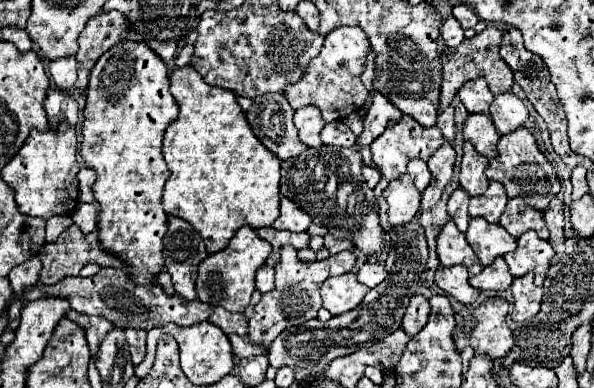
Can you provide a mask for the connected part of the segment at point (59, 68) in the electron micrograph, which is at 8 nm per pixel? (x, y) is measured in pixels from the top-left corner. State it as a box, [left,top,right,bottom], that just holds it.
[50,57,76,91]

